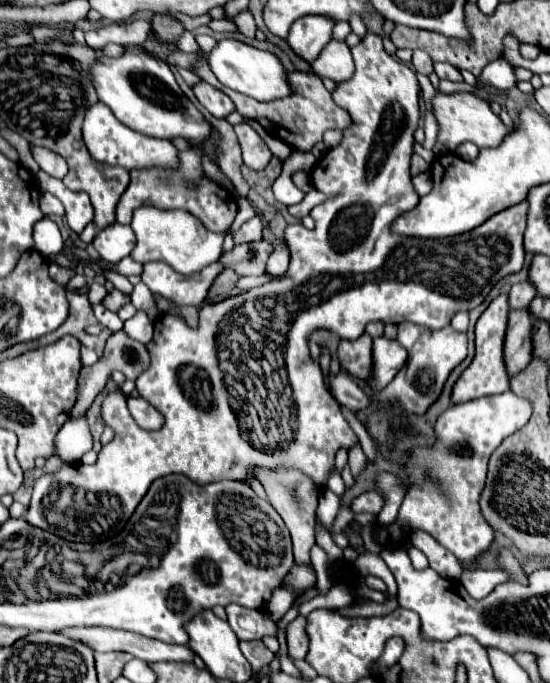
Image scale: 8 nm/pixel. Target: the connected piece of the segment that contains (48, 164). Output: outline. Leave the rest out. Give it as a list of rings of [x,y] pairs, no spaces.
[[[32,146],[32,154],[34,154],[36,162],[40,164],[40,168],[44,172],[48,172],[50,176],[56,176],[56,178],[66,176],[68,166],[66,166],[66,160],[60,154],[56,154],[56,152],[48,150],[48,148],[42,148],[42,146]]]

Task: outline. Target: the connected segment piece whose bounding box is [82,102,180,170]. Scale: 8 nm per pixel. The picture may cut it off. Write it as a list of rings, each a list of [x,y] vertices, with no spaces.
[[[102,102],[88,108],[82,132],[84,132],[86,148],[96,162],[104,162],[110,166],[122,166],[126,170],[148,170],[148,168],[176,170],[176,166],[180,164],[178,150],[170,140],[146,138],[144,134],[130,130],[128,126],[118,122],[116,116],[112,114],[112,110],[108,110],[108,106],[104,106]]]

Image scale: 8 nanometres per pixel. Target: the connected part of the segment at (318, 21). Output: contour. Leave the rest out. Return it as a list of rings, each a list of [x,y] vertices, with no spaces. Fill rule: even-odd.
[[[304,16],[298,18],[288,34],[288,44],[292,50],[308,62],[314,62],[322,48],[332,40],[332,28],[336,22],[332,18]]]

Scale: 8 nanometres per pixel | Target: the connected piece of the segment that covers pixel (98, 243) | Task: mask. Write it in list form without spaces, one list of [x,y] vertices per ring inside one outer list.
[[[114,222],[112,226],[102,228],[94,238],[96,252],[110,264],[118,264],[124,256],[128,256],[136,244],[134,232],[130,226]]]

